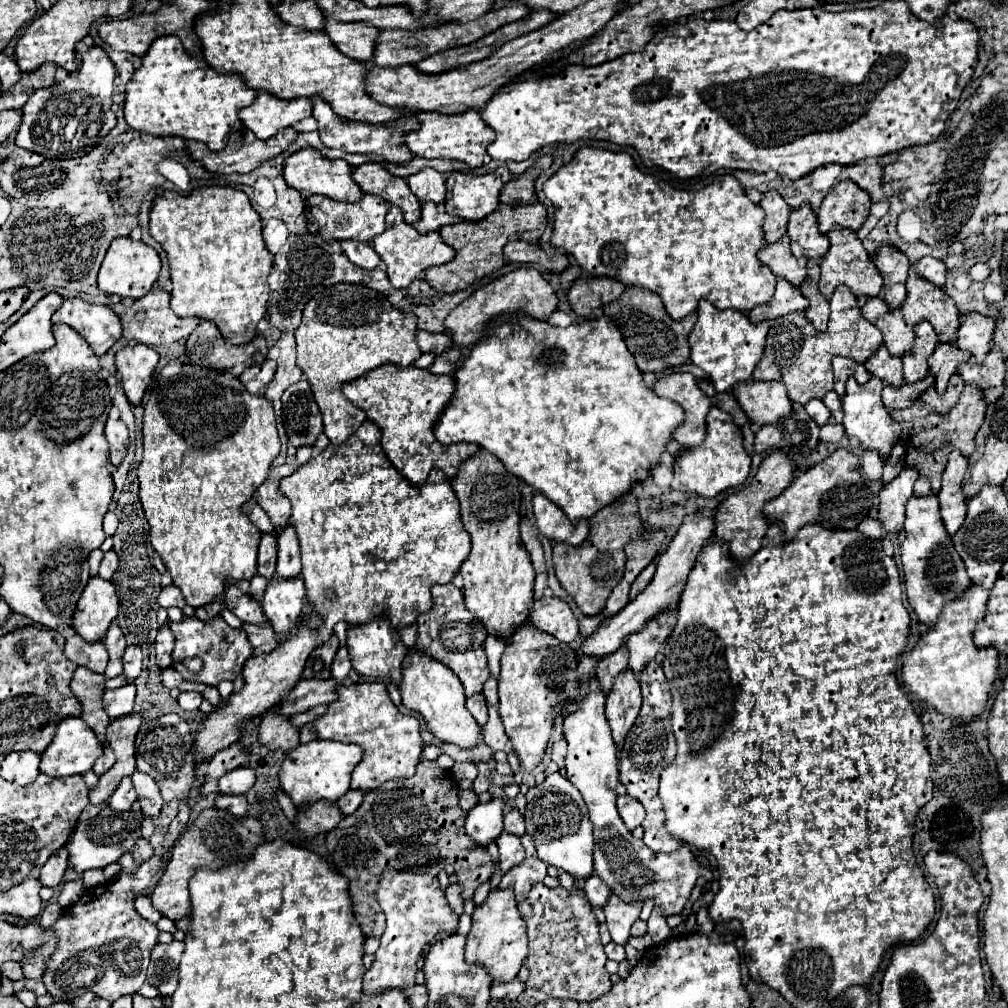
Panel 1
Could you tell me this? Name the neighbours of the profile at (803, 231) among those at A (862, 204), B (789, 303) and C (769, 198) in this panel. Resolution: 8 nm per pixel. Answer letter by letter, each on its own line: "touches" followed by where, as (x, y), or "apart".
A: touches (818, 225)
B: apart
C: touches (788, 220)

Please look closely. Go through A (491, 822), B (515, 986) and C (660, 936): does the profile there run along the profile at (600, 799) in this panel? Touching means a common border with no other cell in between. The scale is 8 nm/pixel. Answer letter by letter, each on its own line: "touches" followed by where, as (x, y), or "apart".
A: apart
B: apart
C: touches (662, 910)

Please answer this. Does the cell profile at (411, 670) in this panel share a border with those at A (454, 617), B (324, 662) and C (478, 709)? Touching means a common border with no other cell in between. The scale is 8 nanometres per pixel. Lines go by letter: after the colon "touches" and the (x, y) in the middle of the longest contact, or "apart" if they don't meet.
A: touches (445, 666)
B: apart
C: touches (471, 714)

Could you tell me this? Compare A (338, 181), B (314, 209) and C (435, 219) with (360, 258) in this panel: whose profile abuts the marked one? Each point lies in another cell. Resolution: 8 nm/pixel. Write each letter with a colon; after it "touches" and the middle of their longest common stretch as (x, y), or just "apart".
A: apart
B: touches (356, 241)
C: apart

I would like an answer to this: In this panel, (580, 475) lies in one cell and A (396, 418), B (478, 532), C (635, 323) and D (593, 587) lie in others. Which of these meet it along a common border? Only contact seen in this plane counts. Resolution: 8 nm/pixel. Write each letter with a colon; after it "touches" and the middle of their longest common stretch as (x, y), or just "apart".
A: touches (440, 414)
B: touches (502, 463)
C: touches (624, 342)
D: touches (609, 503)

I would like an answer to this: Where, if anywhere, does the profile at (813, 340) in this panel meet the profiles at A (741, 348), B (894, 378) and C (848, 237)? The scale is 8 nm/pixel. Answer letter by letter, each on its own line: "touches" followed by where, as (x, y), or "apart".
A: touches (763, 350)
B: touches (872, 352)
C: touches (849, 290)

